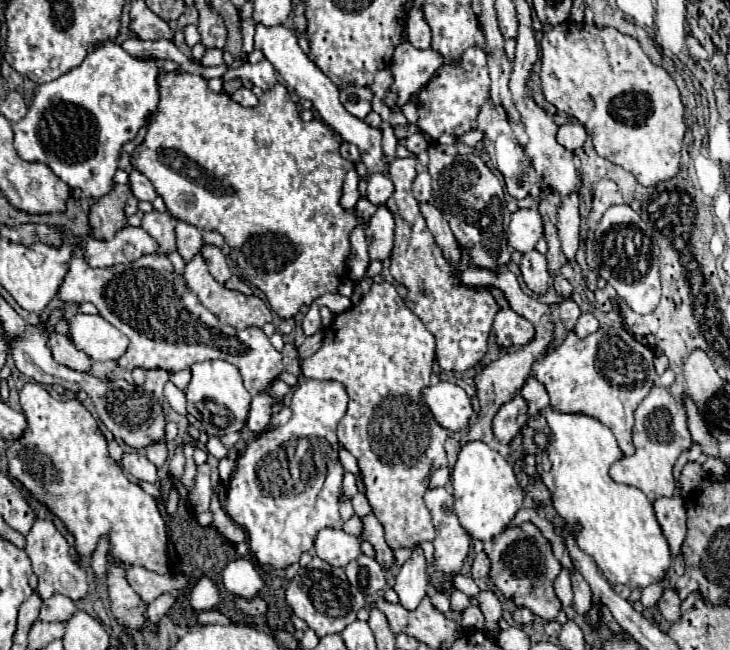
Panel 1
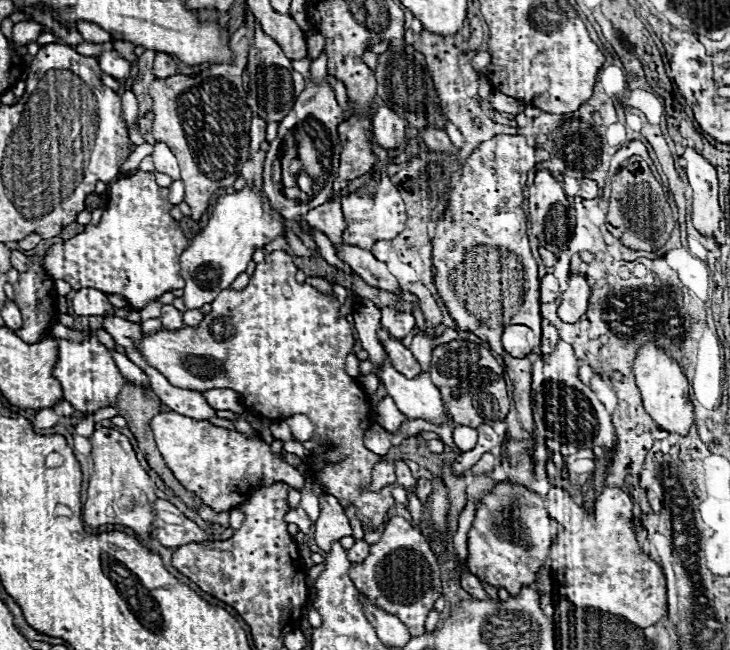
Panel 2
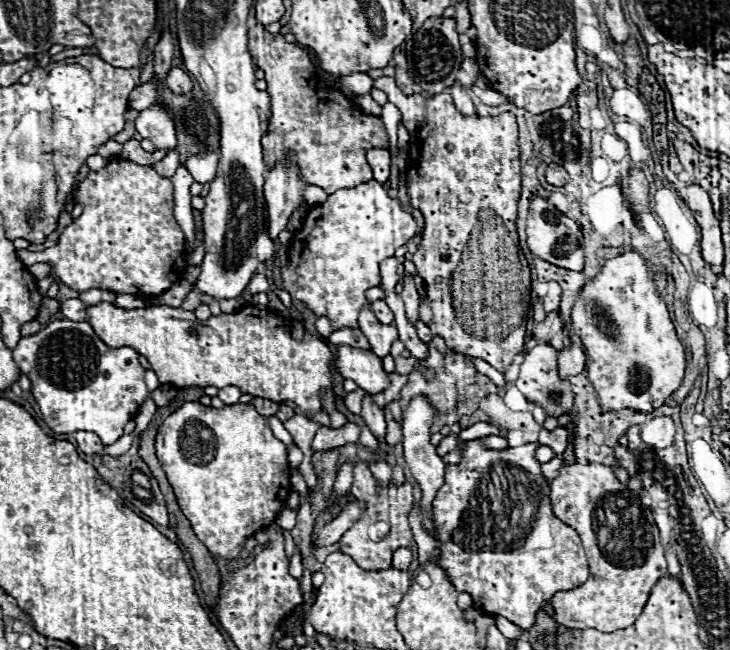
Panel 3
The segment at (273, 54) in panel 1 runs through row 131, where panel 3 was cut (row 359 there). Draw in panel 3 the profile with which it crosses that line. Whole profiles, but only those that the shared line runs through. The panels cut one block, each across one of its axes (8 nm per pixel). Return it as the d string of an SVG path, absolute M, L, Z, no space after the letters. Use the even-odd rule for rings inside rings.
M338 344L334 366L342 378L354 380L370 394L378 394L390 384L388 374L382 370L382 360L372 350L358 350L346 344Z

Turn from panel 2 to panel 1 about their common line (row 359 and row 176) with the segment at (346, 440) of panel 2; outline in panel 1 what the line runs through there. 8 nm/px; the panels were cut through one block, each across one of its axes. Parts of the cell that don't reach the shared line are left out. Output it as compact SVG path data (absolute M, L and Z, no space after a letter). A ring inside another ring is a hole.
M166 72L162 74L162 78L158 78L158 88L160 88L160 102L154 110L154 114L150 114L150 118L146 118L146 138L134 148L134 152L130 154L130 164L142 172L154 186L154 190L164 198L168 212L178 218L184 220L188 224L194 224L200 230L216 230L224 236L224 242L232 248L230 258L238 264L240 270L248 270L242 276L254 284L268 300L270 308L280 316L280 318L292 318L298 314L302 304L312 304L312 300L320 298L326 292L334 292L340 284L340 278L346 274L346 256L350 252L350 244L348 244L348 236L352 232L352 228L356 226L356 214L342 210L342 206L338 204L340 194L342 194L342 184L346 178L346 166L348 170L354 168L352 162L344 160L340 156L340 142L336 138L336 134L330 130L330 126L322 124L320 120L310 120L310 122L302 122L296 110L296 104L290 100L286 86L276 84L270 92L264 92L260 96L258 106L254 108L244 108L238 102L234 102L228 94L214 94L206 80L198 74L188 74L188 72Z

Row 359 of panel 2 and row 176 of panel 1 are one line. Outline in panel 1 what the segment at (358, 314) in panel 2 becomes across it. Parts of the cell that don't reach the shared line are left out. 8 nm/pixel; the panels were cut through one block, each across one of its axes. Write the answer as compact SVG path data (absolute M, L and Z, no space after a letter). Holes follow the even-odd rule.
M372 174L368 178L368 200L374 206L382 206L392 196L394 184L386 174Z

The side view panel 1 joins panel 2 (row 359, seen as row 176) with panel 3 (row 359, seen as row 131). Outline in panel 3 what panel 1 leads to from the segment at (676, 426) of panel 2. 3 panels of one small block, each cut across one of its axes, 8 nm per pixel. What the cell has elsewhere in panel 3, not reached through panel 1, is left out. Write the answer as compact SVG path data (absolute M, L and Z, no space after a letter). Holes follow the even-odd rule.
M626 250L624 254L606 260L598 274L582 286L572 308L572 328L574 334L582 340L588 380L598 396L600 406L606 412L624 408L632 408L636 412L652 412L678 390L686 364L684 346L676 336L666 302L656 290L652 268L636 250Z

